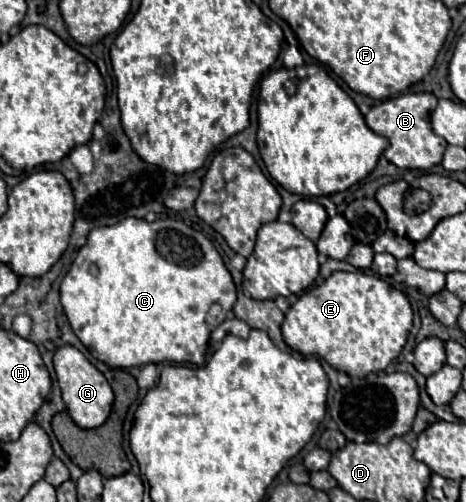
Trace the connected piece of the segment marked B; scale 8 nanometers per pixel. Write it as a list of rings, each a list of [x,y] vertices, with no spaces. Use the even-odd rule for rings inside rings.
[[[407,92],[407,94],[399,94],[395,98],[375,104],[365,116],[365,122],[373,132],[389,138],[389,148],[383,152],[383,156],[389,162],[393,162],[397,168],[429,170],[431,166],[441,162],[447,142],[431,130],[429,116],[435,106],[437,106],[437,98],[431,92],[419,92],[419,94]]]

